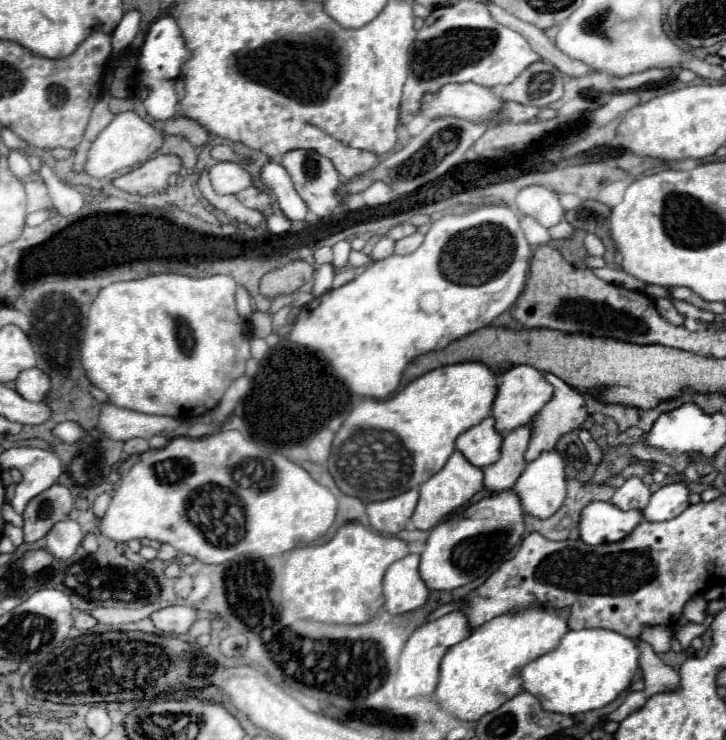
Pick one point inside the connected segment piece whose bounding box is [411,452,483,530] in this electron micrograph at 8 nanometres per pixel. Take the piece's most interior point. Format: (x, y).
(453, 487)

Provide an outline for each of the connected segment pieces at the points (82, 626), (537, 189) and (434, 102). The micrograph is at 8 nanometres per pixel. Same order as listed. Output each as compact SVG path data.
M77 612L77 616L75 616L75 628L87 632L87 630L91 630L95 624L97 624L97 620L95 620L89 612Z
M527 186L517 194L517 208L535 218L541 226L551 228L565 218L559 194L547 186Z
M447 84L435 96L423 98L425 116L459 116L465 120L491 120L503 100L479 84Z

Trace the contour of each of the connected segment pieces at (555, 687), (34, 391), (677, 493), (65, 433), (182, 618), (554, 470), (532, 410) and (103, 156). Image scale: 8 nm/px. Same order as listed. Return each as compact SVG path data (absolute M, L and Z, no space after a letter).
M569 630L561 644L521 670L523 690L533 694L547 712L583 714L613 702L633 680L639 662L637 642L611 630Z
M31 368L27 372L21 372L15 380L15 390L31 402L43 402L47 392L51 388L51 378L47 372L39 368Z
M667 484L651 494L649 504L641 510L647 522L665 522L679 516L689 506L689 492L683 484Z
M61 422L53 428L53 436L61 442L67 442L67 444L75 444L79 442L87 432L77 424L77 422Z
M167 606L157 610L151 620L163 634L187 634L197 620L197 610L191 606Z
M543 452L537 460L529 462L519 480L513 486L513 492L519 496L523 512L535 518L551 518L565 500L565 458L559 452Z
M513 366L505 374L497 378L497 394L493 400L491 418L495 420L495 430L507 434L519 426L525 426L533 420L533 416L551 400L553 388L543 380L543 374L531 366Z
M121 112L91 144L83 172L89 174L91 178L105 178L123 168L131 168L139 162L145 162L153 152L157 152L161 148L161 144L163 144L163 134L159 130L155 130L147 120L143 120L135 112Z

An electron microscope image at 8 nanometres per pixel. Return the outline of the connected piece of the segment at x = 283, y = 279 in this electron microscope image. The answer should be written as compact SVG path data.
M291 260L285 266L267 272L261 278L261 294L275 298L279 294L295 292L297 288L301 288L305 282L309 282L313 278L313 272L315 272L315 268L309 262Z

